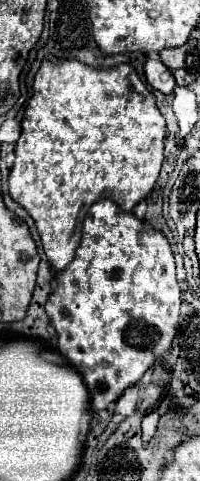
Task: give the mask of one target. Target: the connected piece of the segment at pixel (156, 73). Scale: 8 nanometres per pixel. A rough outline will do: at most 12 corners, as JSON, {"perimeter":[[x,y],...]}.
{"perimeter":[[145,63],[147,83],[171,93],[175,87],[173,73],[161,63]]}

